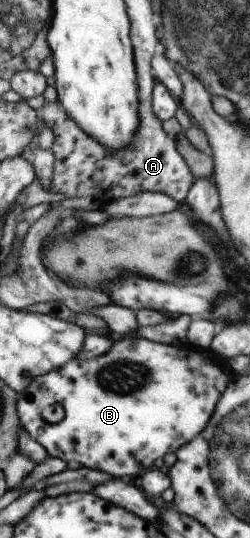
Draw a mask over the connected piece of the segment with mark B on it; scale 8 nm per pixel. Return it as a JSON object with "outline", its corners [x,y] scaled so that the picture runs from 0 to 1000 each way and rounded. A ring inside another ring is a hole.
{"outline":[[[548,623],[504,628],[444,625],[444,634],[440,651],[396,662],[360,669],[296,665],[240,686],[132,703],[112,721],[64,729],[68,773],[84,796],[148,816],[208,851],[260,861],[312,859],[328,868],[404,874],[464,890],[560,887],[584,870],[608,870],[624,851],[720,835],[820,797],[932,697],[896,695],[808,658],[768,654],[736,636],[648,639]],[[200,751],[240,751],[256,762],[256,777],[232,788],[192,788],[160,777],[160,758]]]}

